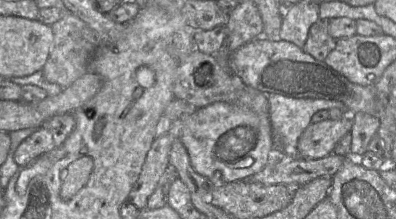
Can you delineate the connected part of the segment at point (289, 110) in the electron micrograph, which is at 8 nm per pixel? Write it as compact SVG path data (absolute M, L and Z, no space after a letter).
M266 93L272 127L273 147L279 147L289 158L299 157L297 141L301 133L311 124L311 117L321 110L338 108L344 116L349 112L342 103L311 98L293 98Z

